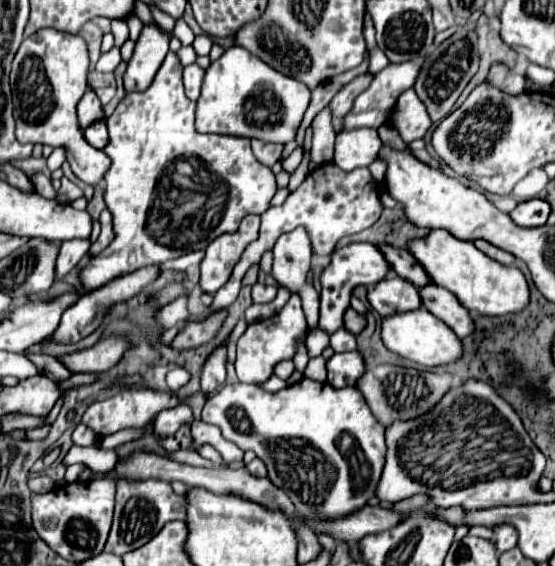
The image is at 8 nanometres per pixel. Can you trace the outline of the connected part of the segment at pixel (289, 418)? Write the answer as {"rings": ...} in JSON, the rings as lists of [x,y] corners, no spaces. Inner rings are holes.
{"rings":[[[302,378],[298,384],[292,384],[280,392],[266,392],[262,390],[260,386],[256,384],[226,384],[224,388],[220,388],[216,394],[212,394],[208,400],[206,400],[206,406],[202,410],[202,420],[208,422],[208,424],[214,424],[222,430],[222,436],[230,442],[234,442],[238,448],[242,448],[244,452],[246,450],[254,450],[256,456],[266,464],[268,468],[268,478],[278,486],[282,488],[288,498],[292,500],[292,504],[296,506],[296,510],[306,516],[306,518],[340,518],[340,516],[348,516],[356,510],[360,510],[362,506],[366,506],[366,502],[374,496],[374,490],[376,490],[376,484],[380,480],[380,474],[382,474],[382,464],[384,464],[384,454],[386,454],[386,444],[384,444],[384,428],[382,424],[378,424],[378,420],[374,418],[374,414],[370,412],[364,396],[354,388],[354,386],[348,386],[348,388],[332,388],[330,384],[322,384],[322,382],[316,382],[316,380],[310,380],[310,378]]]}

